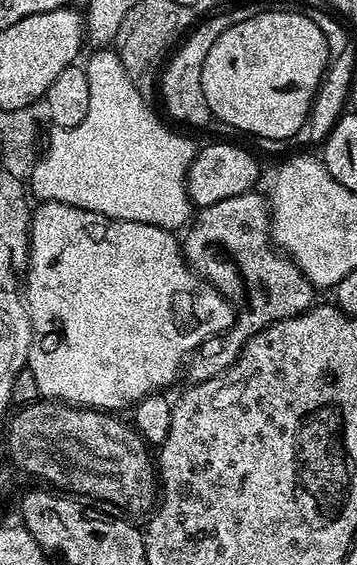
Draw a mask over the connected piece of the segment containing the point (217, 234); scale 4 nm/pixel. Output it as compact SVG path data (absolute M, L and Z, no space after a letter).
M251 190L239 197L231 197L227 201L219 201L215 205L200 208L192 216L184 232L185 239L183 235L183 254L186 263L200 278L213 284L233 304L235 322L231 327L231 334L233 333L237 345L244 345L254 333L268 327L270 323L298 315L300 311L306 311L315 303L313 284L307 282L297 267L271 246L267 199L264 194L257 194L256 190Z

